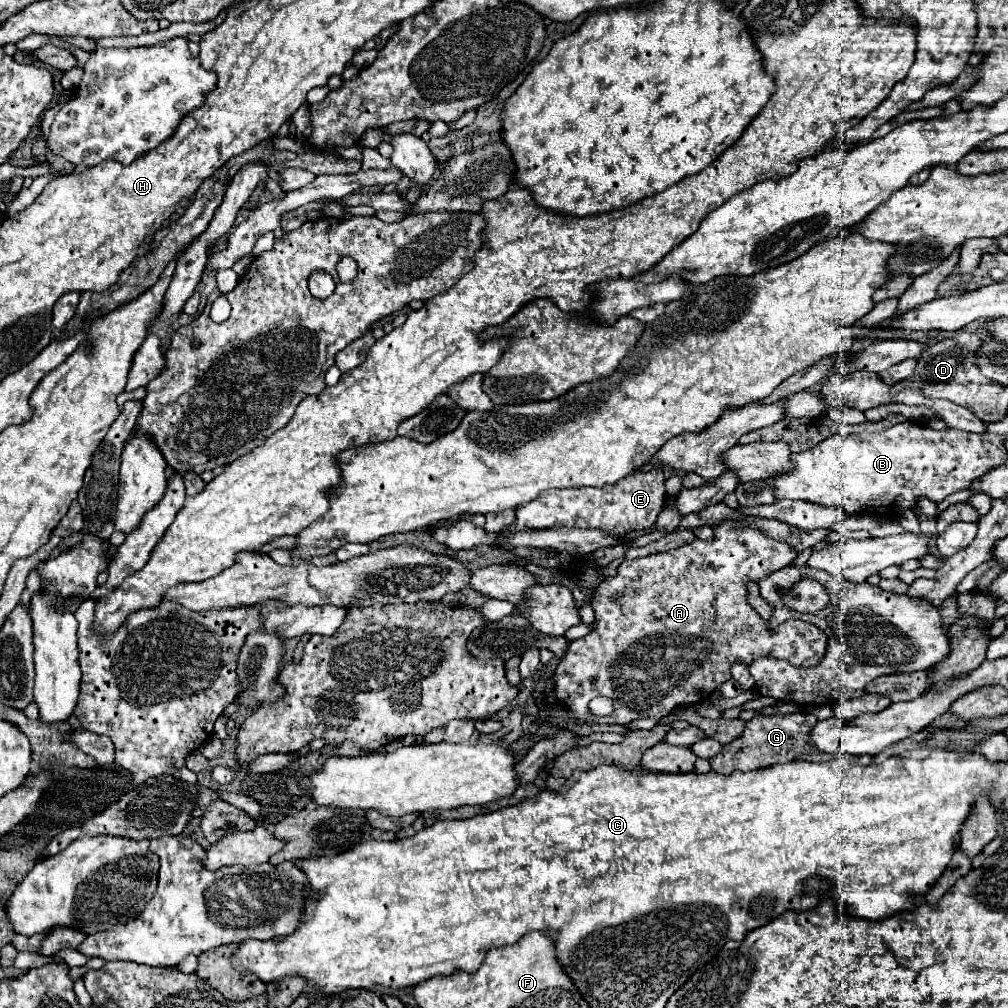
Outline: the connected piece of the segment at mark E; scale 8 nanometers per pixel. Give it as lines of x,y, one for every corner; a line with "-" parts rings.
652,470
650,474
632,472
626,478
602,488
546,490
534,502
520,504
516,508
516,520
510,524
508,532
544,530
544,528
560,528
560,526
598,528
598,530
606,530
608,534
650,530
662,510
664,500
666,500
666,492
664,492
662,470

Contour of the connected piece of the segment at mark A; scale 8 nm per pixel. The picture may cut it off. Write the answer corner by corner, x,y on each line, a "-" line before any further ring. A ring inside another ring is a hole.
722,522
714,532
716,538
712,542
694,540
676,550
624,560
618,566
618,574
598,586
592,602
596,620
590,634
570,642
552,674
554,698
572,712
578,724
628,724
640,718
668,716
678,706
700,704
732,678
730,668
734,662
750,666
762,656
772,656
798,668
820,664
818,660
824,658
826,648
766,648
766,620
746,602
748,580
766,578
774,570
792,564
798,554
784,542
772,540
758,530
736,528
730,522
-
614,592
622,592
622,600
610,602
608,598
614,598
-
596,696
614,700
614,712
610,716
598,718
588,712
588,704

